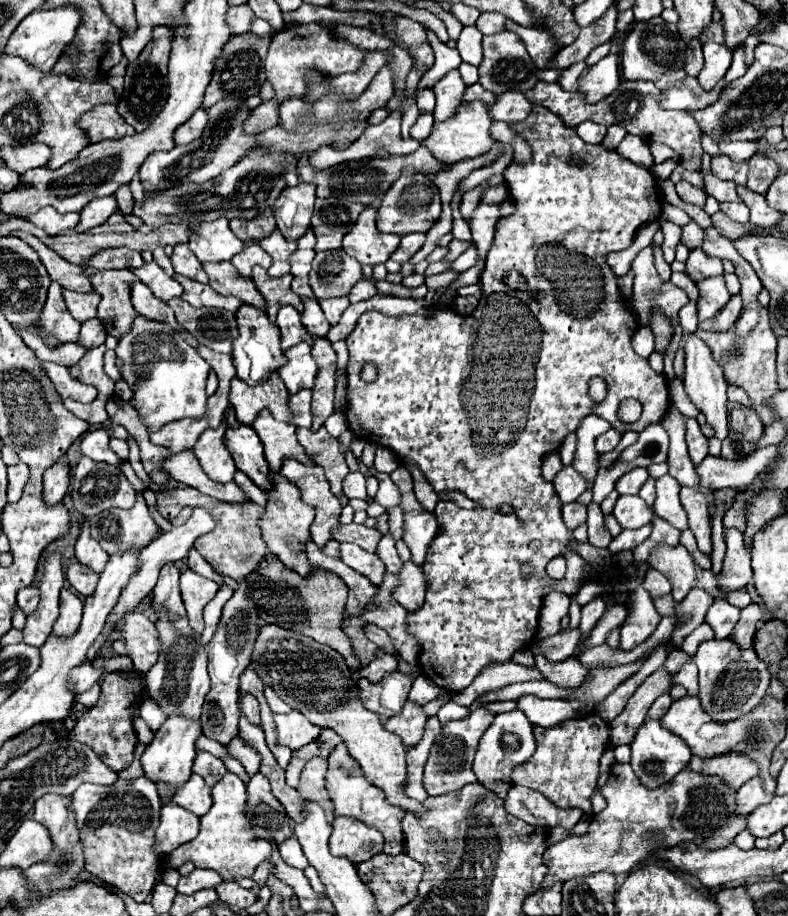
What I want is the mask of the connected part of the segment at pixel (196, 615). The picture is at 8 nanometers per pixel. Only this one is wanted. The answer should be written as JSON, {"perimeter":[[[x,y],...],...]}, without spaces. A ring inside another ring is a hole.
{"perimeter":[[[191,568],[181,572],[181,596],[187,608],[189,626],[195,632],[203,632],[203,608],[217,594],[217,590],[219,586],[213,580],[199,576]]]}

